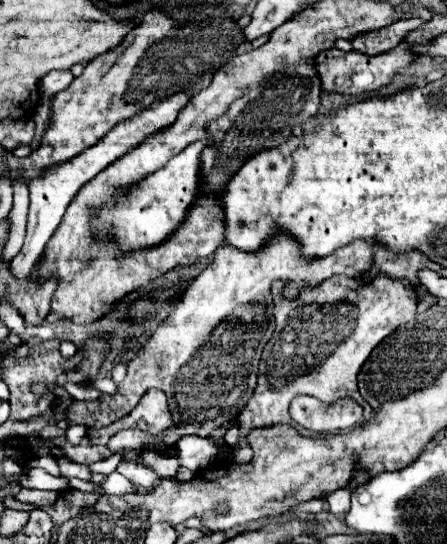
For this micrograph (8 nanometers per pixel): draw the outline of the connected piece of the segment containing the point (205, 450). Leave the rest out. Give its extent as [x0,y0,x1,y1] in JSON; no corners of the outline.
[176,436,218,472]

